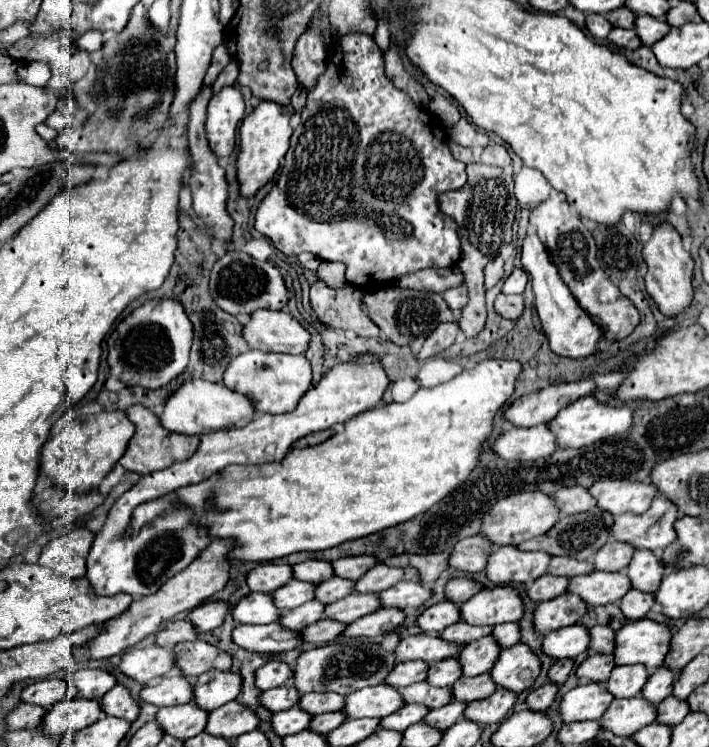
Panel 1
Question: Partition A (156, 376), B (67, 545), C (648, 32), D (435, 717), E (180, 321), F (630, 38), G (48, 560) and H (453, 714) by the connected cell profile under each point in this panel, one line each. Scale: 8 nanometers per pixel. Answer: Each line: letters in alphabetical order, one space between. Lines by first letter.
A E
B G
C
D H
F

